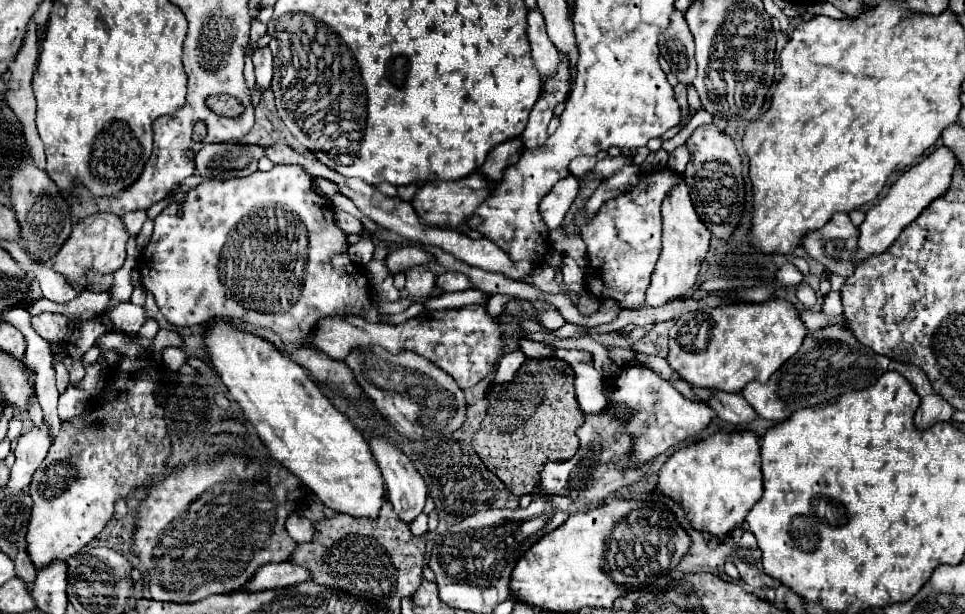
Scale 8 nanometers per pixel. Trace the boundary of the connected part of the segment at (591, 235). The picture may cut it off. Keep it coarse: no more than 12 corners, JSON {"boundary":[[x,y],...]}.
{"boundary":[[681,178],[637,186],[577,218],[587,290],[637,310],[661,254],[661,202]]}

